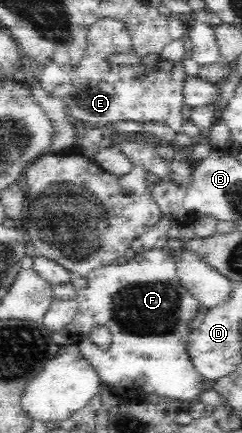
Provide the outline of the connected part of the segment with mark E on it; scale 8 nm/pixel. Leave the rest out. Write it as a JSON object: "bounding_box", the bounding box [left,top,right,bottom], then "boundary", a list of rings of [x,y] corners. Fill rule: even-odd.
{"bounding_box":[40,19,187,133],"boundary":[[[102,19],[94,23],[88,31],[88,58],[78,68],[48,63],[42,68],[40,80],[47,91],[60,97],[68,107],[67,116],[73,121],[84,121],[91,128],[110,127],[117,121],[139,121],[139,123],[162,123],[175,133],[181,131],[185,118],[181,116],[183,105],[183,83],[187,78],[180,62],[160,62],[160,67],[151,64],[113,64],[106,61],[111,53],[123,53],[129,49],[129,34],[123,23],[114,19]]]}

